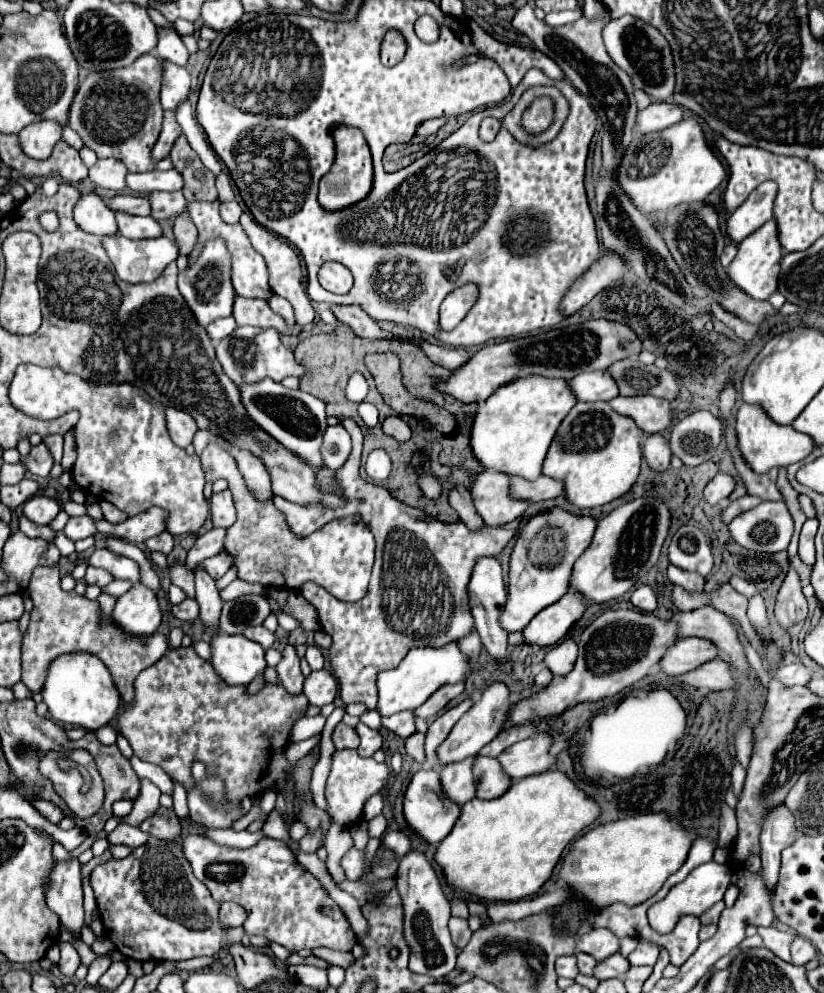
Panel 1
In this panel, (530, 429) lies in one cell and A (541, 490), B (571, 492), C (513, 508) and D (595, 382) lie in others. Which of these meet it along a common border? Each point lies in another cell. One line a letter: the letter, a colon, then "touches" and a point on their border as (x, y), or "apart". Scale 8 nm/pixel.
A: touches (525, 479)
B: touches (552, 438)
C: touches (498, 472)
D: touches (571, 392)

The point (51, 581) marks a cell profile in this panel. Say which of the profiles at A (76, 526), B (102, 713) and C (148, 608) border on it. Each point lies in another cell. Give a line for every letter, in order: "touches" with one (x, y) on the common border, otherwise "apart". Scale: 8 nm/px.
A: apart
B: touches (94, 656)
C: touches (130, 632)

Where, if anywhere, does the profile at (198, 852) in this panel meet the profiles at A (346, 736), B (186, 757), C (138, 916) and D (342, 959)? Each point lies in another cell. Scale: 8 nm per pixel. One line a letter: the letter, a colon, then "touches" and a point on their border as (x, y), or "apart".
A: apart
B: apart
C: touches (196, 876)
D: touches (331, 950)

